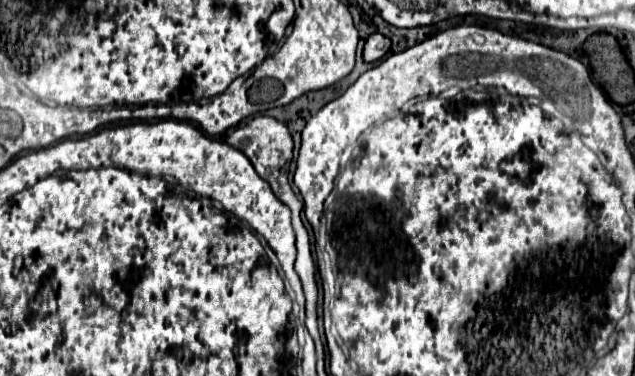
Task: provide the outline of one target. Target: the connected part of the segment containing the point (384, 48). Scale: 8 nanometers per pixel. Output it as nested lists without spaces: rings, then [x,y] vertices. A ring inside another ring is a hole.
[[[372,33],[364,45],[364,61],[372,63],[372,61],[378,61],[382,59],[388,51],[390,51],[390,39],[380,35],[380,33]]]

